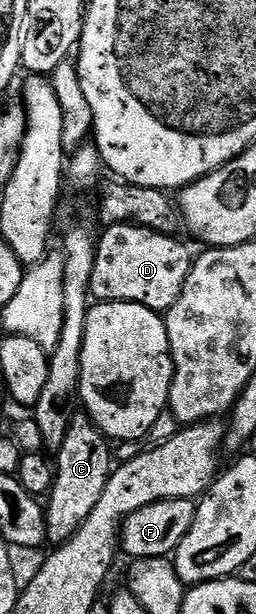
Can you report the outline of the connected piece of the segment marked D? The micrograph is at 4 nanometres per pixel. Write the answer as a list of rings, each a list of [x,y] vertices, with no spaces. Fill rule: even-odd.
[[[111,224],[97,240],[95,270],[91,274],[89,291],[97,302],[114,300],[147,306],[164,314],[183,294],[183,282],[193,265],[194,257],[177,241],[176,235],[164,236],[138,224]]]

